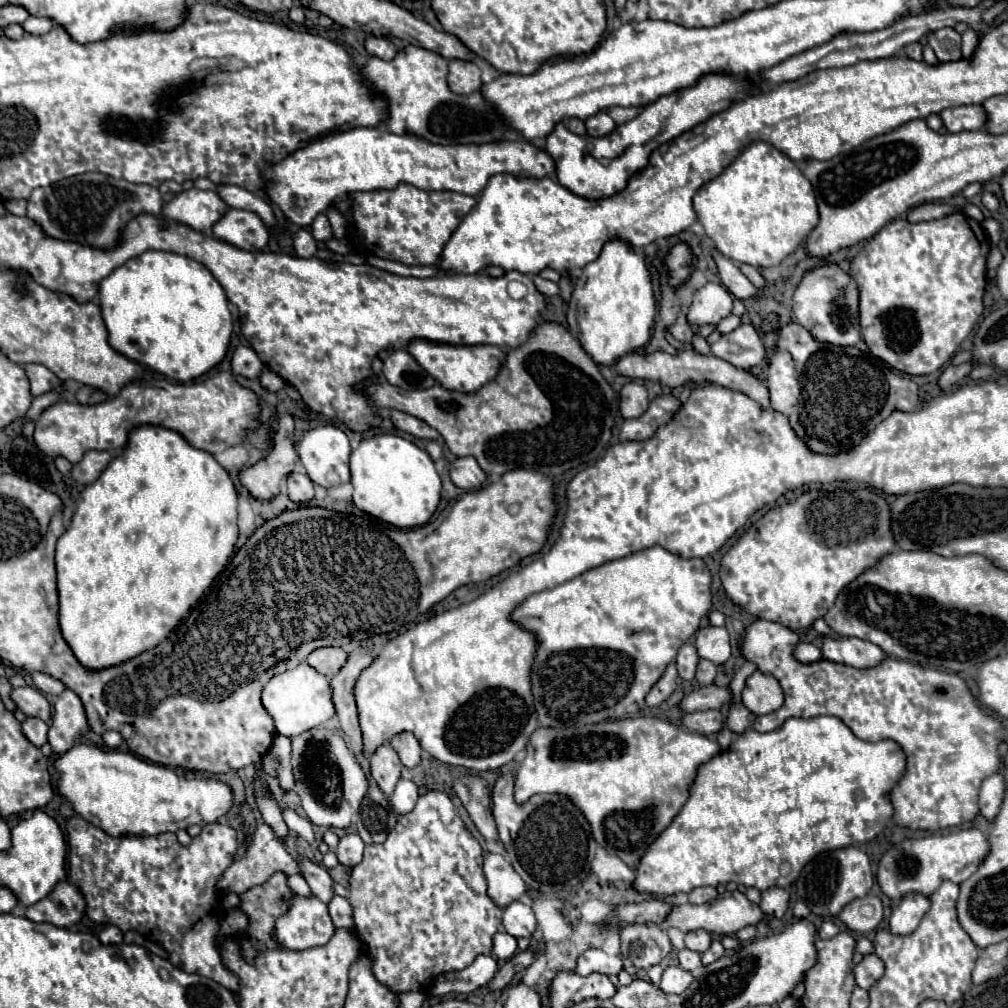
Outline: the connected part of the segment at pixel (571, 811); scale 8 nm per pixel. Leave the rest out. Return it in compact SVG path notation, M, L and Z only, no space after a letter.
M501 776L493 788L493 818L507 858L525 884L537 892L551 894L577 886L585 880L595 856L595 840L583 814L563 796L539 794L525 804L513 800L515 776Z

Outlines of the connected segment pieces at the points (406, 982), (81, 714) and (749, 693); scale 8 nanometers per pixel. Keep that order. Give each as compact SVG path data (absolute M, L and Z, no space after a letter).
M431 790L421 796L409 814L399 816L395 830L383 844L365 846L363 860L351 870L349 884L355 934L375 956L373 972L379 982L397 994L423 990L439 974L463 970L479 954L491 954L493 950L493 934L499 930L503 912L487 894L483 850L455 814L445 792Z
M65 688L63 694L59 694L53 708L55 712L51 718L53 720L51 728L49 728L49 744L53 752L61 756L89 728L89 722L87 722L87 714L85 714L81 698L69 688Z
M761 670L753 672L747 678L745 690L741 694L741 704L755 716L775 712L783 704L783 690L779 686L779 680Z

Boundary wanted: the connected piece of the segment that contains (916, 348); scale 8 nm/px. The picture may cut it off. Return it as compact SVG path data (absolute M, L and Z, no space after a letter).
M953 212L947 218L937 218L935 222L907 222L907 218L897 218L891 224L887 224L883 230L879 230L865 246L863 250L859 250L859 254L851 260L851 268L849 274L851 278L855 278L857 286L859 286L859 326L861 326L861 338L865 340L865 344L869 346L871 354L881 358L883 362L887 362L891 368L909 374L909 376L921 376L921 374L931 374L935 370L939 370L943 364L947 364L951 360L951 356L955 354L955 350L959 348L959 344L973 332L975 324L979 322L979 318L983 316L983 290L985 290L985 262L987 262L987 254L991 250L991 242L983 230L983 226L969 218L963 212Z

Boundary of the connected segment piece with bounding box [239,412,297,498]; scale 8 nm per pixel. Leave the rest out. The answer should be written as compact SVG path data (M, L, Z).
M287 412L279 418L279 426L273 436L275 440L273 450L261 462L257 462L251 468L245 468L239 474L243 486L255 498L277 496L283 478L293 470L293 464L297 460L297 452L293 446L293 432L295 432L295 420Z

